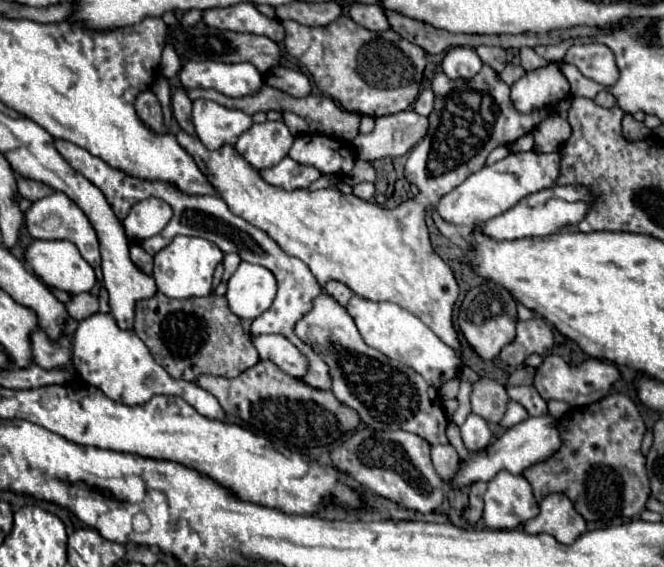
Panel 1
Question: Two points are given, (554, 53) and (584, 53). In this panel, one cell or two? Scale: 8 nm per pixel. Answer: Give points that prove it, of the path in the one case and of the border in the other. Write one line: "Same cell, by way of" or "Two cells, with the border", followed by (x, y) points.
Two cells, with the border (562, 64), (563, 58), (565, 57), (567, 50), (578, 41)

